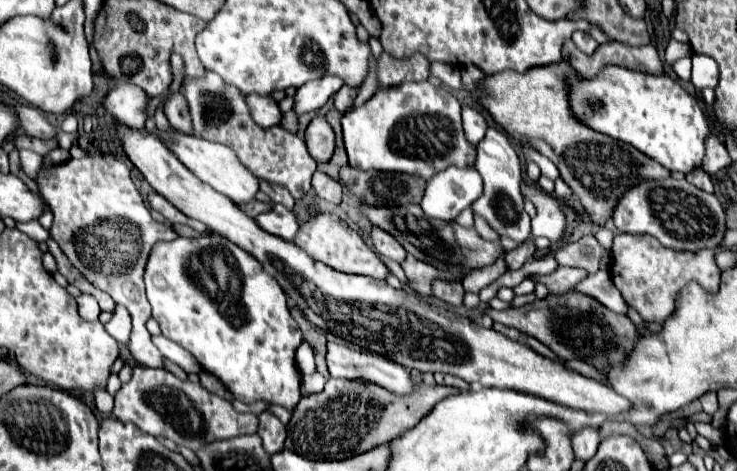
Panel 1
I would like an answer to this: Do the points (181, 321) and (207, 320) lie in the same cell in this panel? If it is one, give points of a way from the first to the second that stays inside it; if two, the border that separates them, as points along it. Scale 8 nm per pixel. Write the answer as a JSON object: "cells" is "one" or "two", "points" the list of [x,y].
{"cells":"one","points":[[183,335]]}

